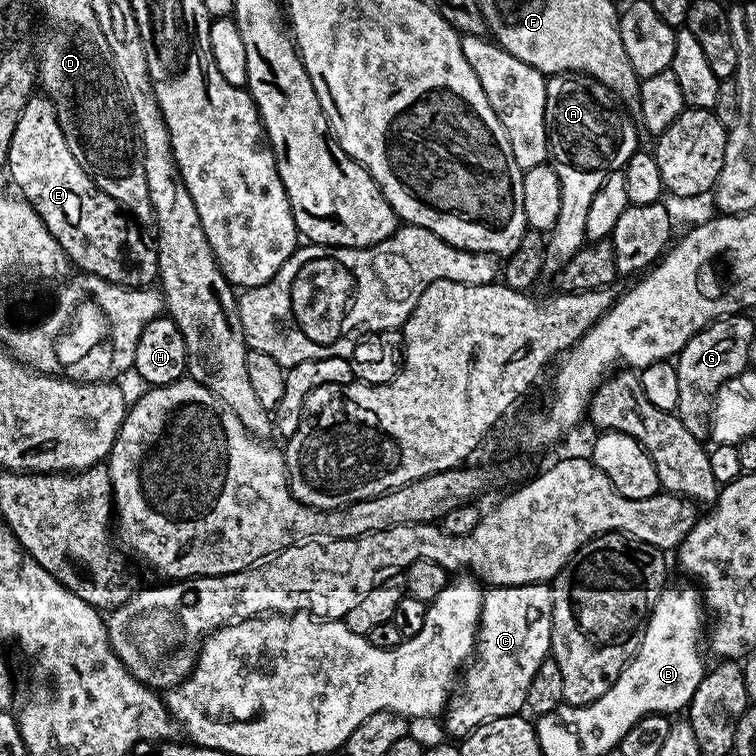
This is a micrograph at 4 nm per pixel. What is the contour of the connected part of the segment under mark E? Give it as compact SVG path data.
M36 94L26 101L10 142L6 172L12 175L16 183L15 191L27 200L38 218L42 218L46 230L50 230L56 240L59 251L65 252L80 267L77 269L81 273L97 276L123 288L147 288L157 283L160 272L156 244L151 239L144 240L140 233L141 225L129 219L114 198L97 186L95 179L80 165L80 160L70 154L70 146L66 146L56 109L47 95Z

